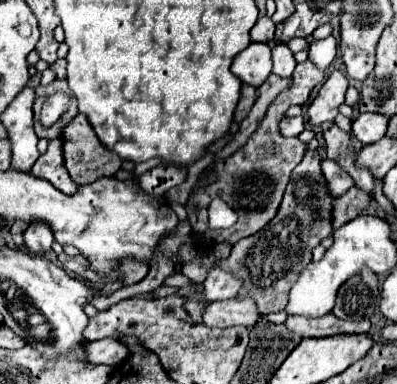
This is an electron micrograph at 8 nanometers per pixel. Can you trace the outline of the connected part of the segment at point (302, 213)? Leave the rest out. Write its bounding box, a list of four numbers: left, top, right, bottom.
[176,168,333,316]

